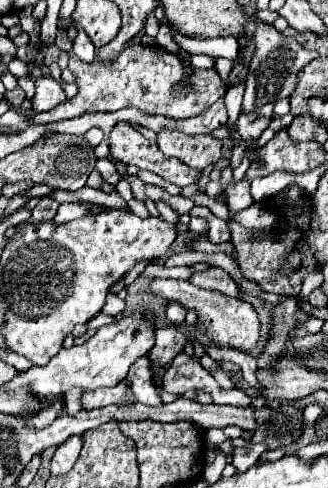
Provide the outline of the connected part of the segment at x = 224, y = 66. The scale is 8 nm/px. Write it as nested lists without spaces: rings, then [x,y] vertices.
[[[216,58],[216,69],[218,73],[221,75],[223,81],[225,81],[225,85],[229,88],[229,79],[228,75],[233,68],[233,61],[225,59],[225,58]]]

